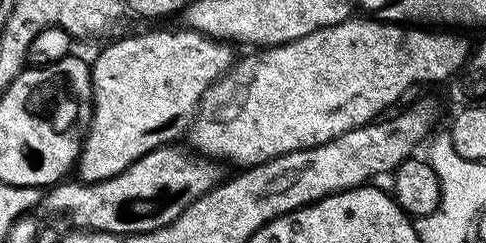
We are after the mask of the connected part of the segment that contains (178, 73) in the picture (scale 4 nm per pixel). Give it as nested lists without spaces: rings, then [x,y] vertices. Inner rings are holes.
[[[181,30],[182,32],[142,32],[139,36],[126,36],[123,40],[118,40],[115,44],[110,44],[95,60],[90,64],[90,81],[92,82],[92,90],[94,91],[94,102],[90,113],[90,123],[88,131],[82,141],[82,153],[78,156],[76,165],[76,176],[83,184],[95,184],[101,180],[112,178],[116,174],[120,174],[124,170],[128,170],[128,166],[135,164],[142,156],[147,156],[150,152],[155,152],[157,148],[169,145],[178,135],[185,133],[192,122],[196,109],[199,107],[202,95],[209,90],[210,85],[218,80],[229,69],[236,60],[236,55],[229,43],[213,40],[212,37],[206,36],[203,32],[192,32],[189,30]]]

